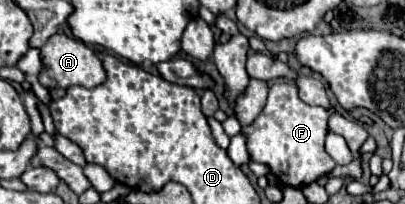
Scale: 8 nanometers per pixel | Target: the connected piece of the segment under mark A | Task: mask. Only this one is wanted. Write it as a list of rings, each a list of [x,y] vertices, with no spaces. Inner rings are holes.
[[[57,33],[53,37],[49,37],[49,41],[41,47],[41,61],[43,61],[43,69],[39,73],[39,83],[47,89],[67,89],[71,85],[83,85],[87,89],[97,87],[105,81],[105,69],[101,59],[95,55],[93,49],[89,49],[87,45],[83,45],[77,39],[67,37],[65,33]]]

